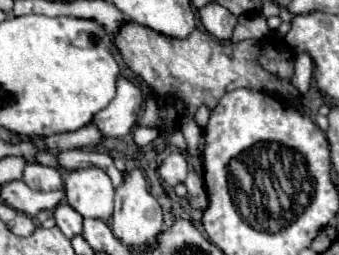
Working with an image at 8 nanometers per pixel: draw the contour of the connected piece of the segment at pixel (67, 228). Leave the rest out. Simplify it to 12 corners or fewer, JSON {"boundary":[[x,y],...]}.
{"boundary":[[68,204],[54,208],[56,226],[66,238],[82,232],[82,216]]}

